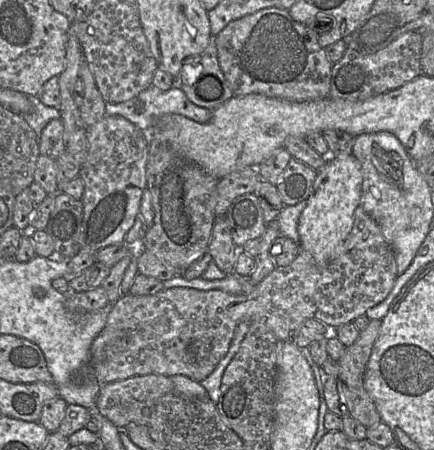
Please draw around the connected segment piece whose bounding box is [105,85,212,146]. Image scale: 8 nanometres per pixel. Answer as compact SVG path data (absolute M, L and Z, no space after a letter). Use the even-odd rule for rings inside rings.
M151 85L126 102L106 102L105 113L109 116L122 116L137 126L146 135L148 146L153 132L158 131L157 119L164 115L180 114L201 124L209 122L212 118L212 111L193 104L176 86L162 91ZM137 101L143 101L145 104L142 113L135 111Z

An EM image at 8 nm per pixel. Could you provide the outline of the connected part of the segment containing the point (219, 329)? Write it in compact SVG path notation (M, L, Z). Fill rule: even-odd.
M359 205L355 211L352 230L340 253L327 266L318 266L308 252L301 251L290 265L276 267L248 294L169 288L154 295L120 296L113 303L104 328L91 345L92 373L101 385L148 374L183 375L200 383L214 371L228 352L240 322L263 322L280 341L294 341L297 330L307 319L317 319L334 328L353 322L388 296L397 277L396 257L392 247L375 220Z

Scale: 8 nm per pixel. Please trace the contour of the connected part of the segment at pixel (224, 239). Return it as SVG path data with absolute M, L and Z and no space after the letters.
M226 216L216 218L208 250L221 271L227 275L234 273L236 258L240 248L232 241Z

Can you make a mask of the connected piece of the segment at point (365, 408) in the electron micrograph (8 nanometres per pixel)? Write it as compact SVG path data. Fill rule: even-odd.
M378 319L370 320L368 326L360 331L357 340L351 346L346 347L344 354L337 361L340 365L340 372L336 378L339 395L344 399L349 415L366 428L381 422L376 406L364 387L364 373L373 345L380 332L381 321Z

